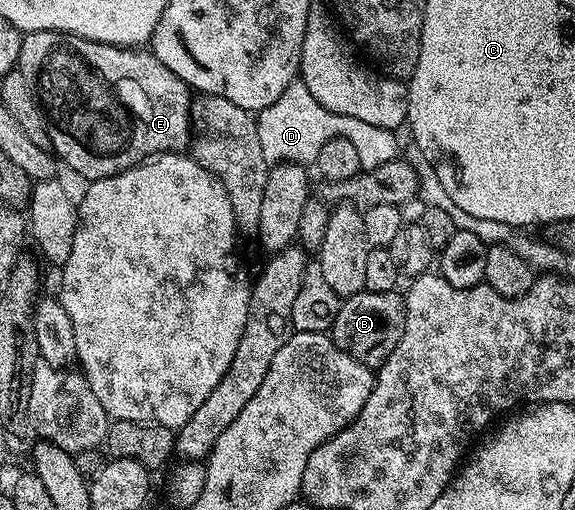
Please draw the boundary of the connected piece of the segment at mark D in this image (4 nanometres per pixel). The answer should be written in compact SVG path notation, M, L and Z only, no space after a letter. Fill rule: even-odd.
M300 79L288 83L288 87L284 87L284 95L280 95L276 103L257 110L256 120L261 150L270 163L293 161L295 165L306 165L317 162L320 147L324 147L324 143L333 137L348 139L348 143L356 147L363 169L375 169L399 156L395 130L372 127L372 123L364 123L352 115L336 115L320 107Z

